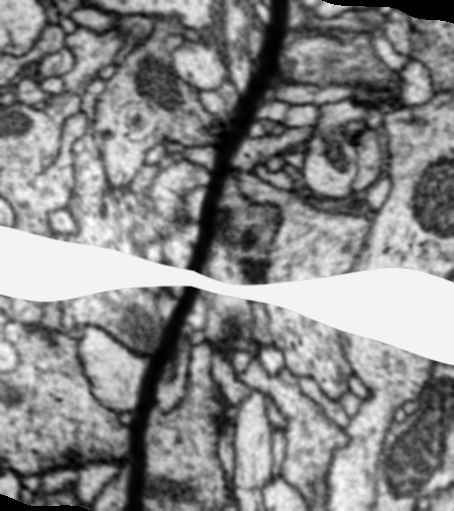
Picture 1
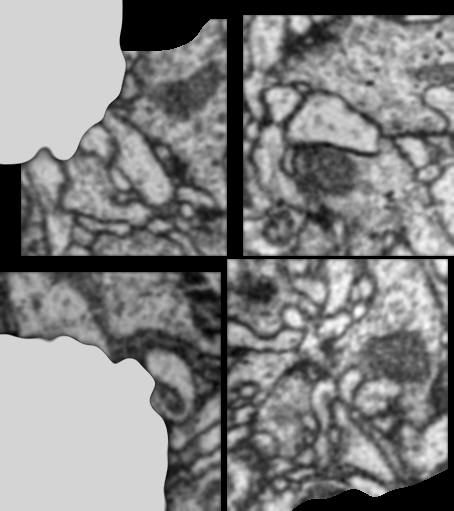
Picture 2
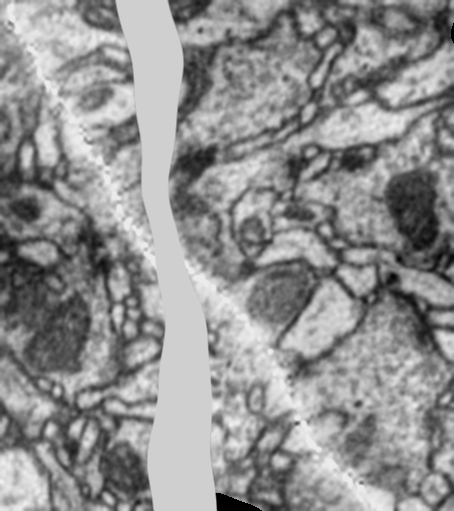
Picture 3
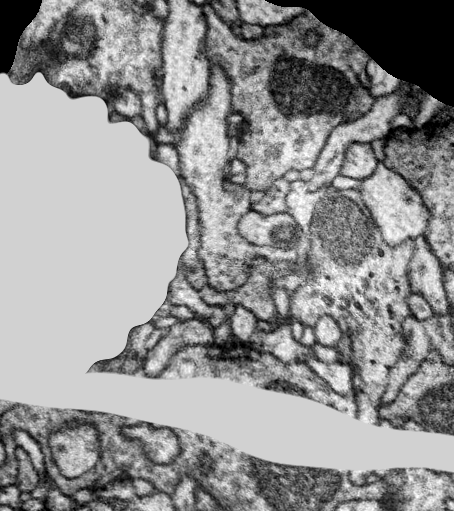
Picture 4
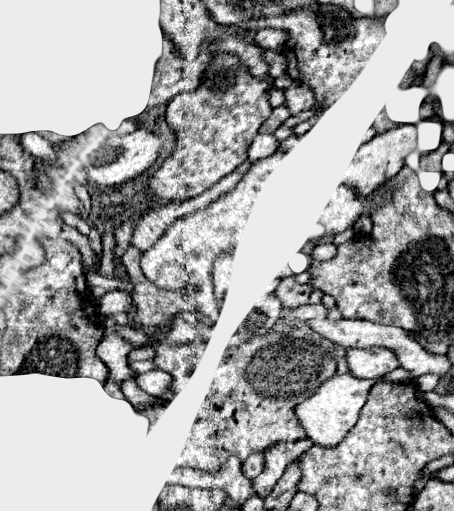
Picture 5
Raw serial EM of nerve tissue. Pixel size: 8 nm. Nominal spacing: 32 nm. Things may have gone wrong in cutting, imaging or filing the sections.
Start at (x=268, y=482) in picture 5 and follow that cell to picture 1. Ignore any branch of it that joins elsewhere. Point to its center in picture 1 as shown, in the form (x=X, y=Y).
(x=51, y=319)

